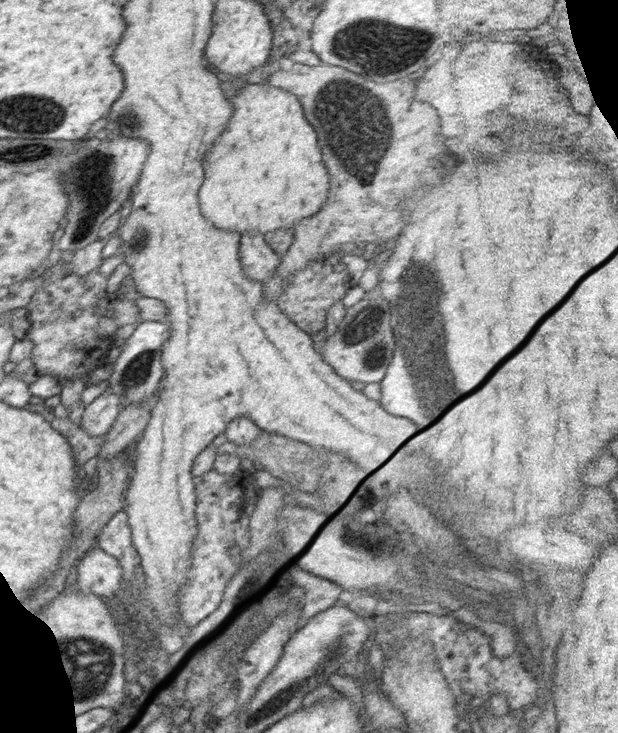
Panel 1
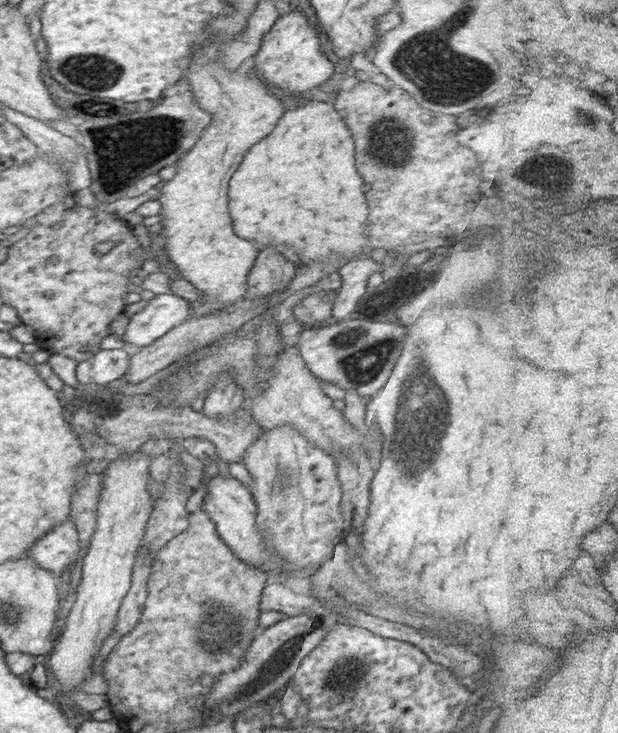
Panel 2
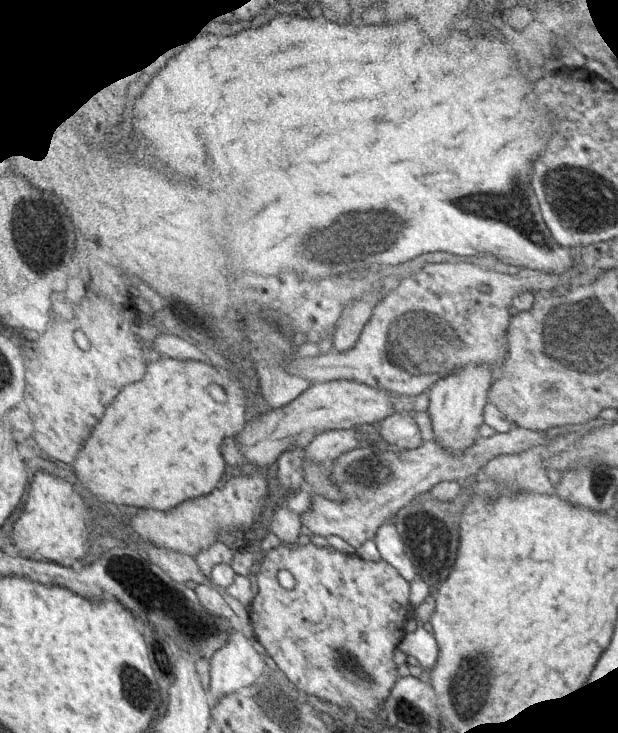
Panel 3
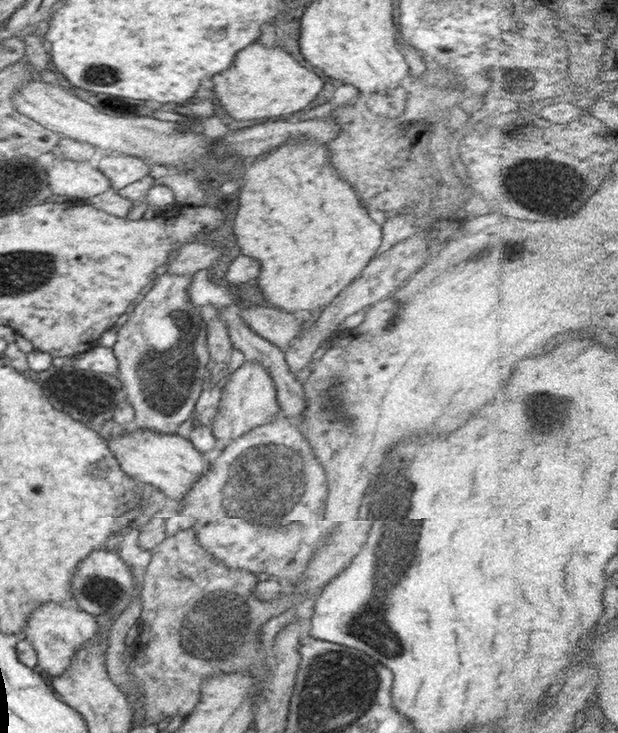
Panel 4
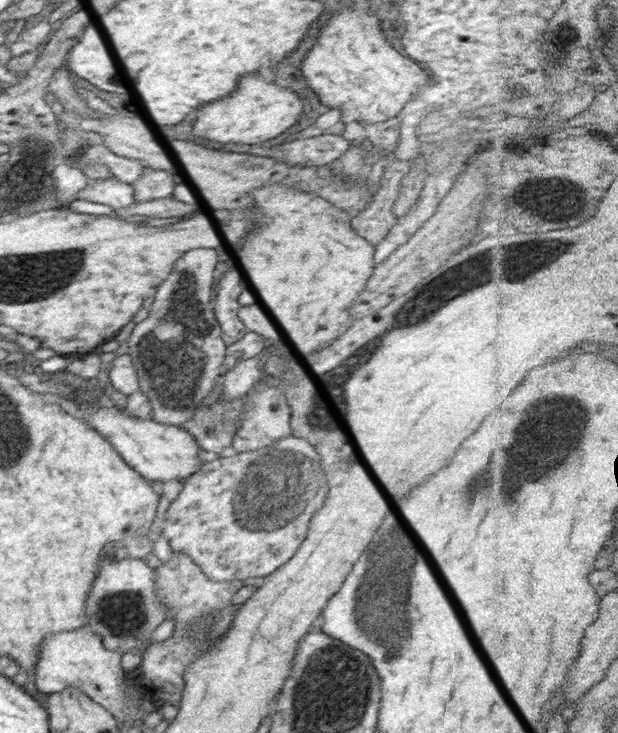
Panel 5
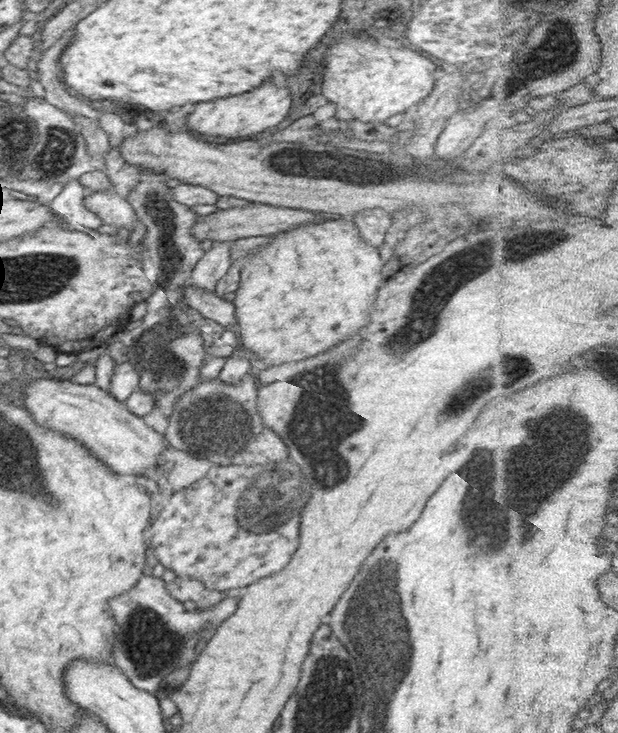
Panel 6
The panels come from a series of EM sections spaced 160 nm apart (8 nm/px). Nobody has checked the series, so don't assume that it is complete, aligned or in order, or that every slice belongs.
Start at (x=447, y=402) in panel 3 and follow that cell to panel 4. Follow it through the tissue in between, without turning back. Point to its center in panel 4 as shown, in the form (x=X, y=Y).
(x=171, y=463)

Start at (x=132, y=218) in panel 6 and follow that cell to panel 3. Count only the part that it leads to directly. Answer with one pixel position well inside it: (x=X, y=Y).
(x=237, y=663)

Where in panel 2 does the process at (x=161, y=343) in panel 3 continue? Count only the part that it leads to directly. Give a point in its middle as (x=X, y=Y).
(x=356, y=274)

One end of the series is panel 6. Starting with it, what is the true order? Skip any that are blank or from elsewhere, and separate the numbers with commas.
6, 5, 4, 3, 2, 1

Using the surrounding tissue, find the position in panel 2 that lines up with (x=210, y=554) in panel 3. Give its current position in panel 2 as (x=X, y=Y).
(x=183, y=202)

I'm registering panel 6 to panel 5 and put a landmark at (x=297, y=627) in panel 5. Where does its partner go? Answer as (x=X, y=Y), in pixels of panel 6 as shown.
(x=298, y=631)

